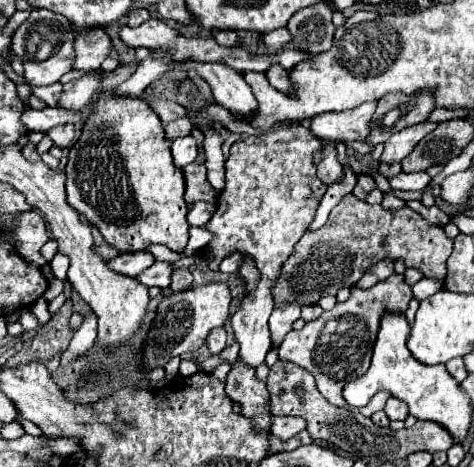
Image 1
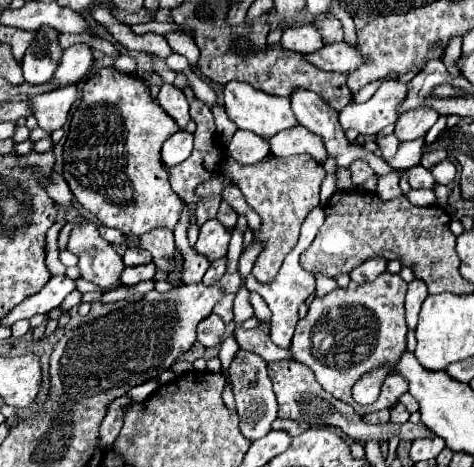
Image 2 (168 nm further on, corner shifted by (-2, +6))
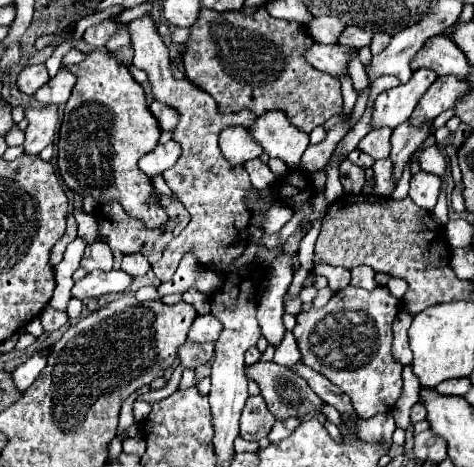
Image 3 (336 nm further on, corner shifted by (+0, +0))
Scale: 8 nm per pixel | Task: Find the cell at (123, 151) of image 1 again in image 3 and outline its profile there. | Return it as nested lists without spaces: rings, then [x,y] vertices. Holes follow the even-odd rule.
[[[98,50],[90,52],[80,64],[70,66],[70,72],[78,76],[78,82],[72,90],[70,100],[64,108],[64,118],[60,126],[60,140],[58,140],[58,170],[66,186],[78,192],[82,198],[92,196],[100,206],[106,202],[118,202],[126,214],[138,218],[148,230],[162,226],[168,220],[166,210],[158,206],[158,192],[152,180],[138,170],[138,160],[154,150],[160,140],[160,126],[154,114],[148,110],[144,88],[132,78],[126,66],[122,66],[114,56],[102,54]]]

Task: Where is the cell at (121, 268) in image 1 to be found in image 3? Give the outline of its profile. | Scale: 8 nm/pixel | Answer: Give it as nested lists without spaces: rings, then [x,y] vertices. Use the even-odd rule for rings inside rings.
[[[130,254],[130,256],[124,256],[122,270],[128,272],[130,276],[144,276],[150,270],[150,264],[146,258],[142,258],[142,254]]]

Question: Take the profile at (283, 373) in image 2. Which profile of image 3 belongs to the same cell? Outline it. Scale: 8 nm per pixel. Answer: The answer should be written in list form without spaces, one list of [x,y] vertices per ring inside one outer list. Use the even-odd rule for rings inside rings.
[[[256,362],[252,366],[246,366],[246,376],[258,382],[260,394],[264,394],[266,406],[274,414],[276,420],[286,420],[286,418],[292,418],[292,416],[308,420],[314,414],[316,416],[322,414],[322,408],[326,406],[326,402],[316,392],[310,390],[310,386],[304,378],[300,378],[298,374],[290,372],[290,368],[280,366],[276,362]]]

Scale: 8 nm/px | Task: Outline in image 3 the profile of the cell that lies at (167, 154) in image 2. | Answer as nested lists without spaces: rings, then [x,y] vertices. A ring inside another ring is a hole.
[[[168,142],[168,144],[160,144],[156,146],[152,152],[148,152],[146,156],[140,158],[138,162],[138,168],[144,172],[144,174],[150,174],[150,176],[158,176],[162,174],[164,170],[168,170],[170,166],[174,166],[174,162],[178,162],[182,154],[182,148],[178,146],[178,142]]]

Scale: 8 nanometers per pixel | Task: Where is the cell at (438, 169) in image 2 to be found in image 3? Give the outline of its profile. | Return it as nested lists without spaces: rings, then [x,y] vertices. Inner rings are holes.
[[[430,146],[426,148],[420,156],[420,166],[424,172],[430,172],[430,174],[436,174],[436,176],[444,176],[446,174],[446,158],[440,154],[438,146]]]

